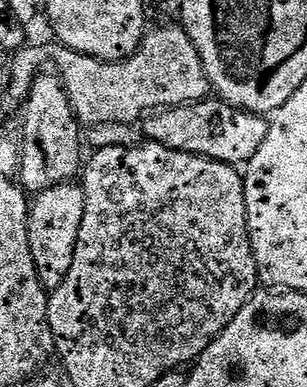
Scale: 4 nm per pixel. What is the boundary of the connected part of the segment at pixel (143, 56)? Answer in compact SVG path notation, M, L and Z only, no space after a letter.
M179 24L149 28L138 51L125 61L100 61L63 47L56 47L52 57L76 120L84 127L136 125L159 110L192 105L210 97L208 76L202 67L198 47L194 47L190 35Z

